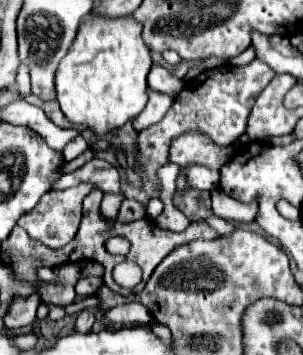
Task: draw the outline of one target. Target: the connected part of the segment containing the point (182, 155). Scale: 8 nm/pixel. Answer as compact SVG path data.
M185 132L175 138L169 148L169 162L177 162L181 168L187 164L203 164L207 168L219 170L231 158L229 146L219 146L201 132Z

